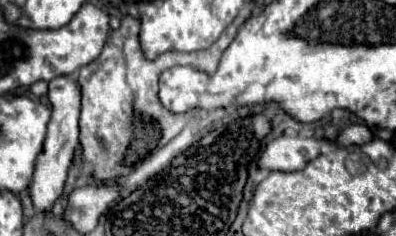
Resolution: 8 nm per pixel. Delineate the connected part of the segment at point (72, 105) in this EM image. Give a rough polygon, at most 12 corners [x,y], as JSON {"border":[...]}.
{"border":[[49,82],[47,142],[29,188],[39,212],[61,196],[79,146],[81,88]]}

